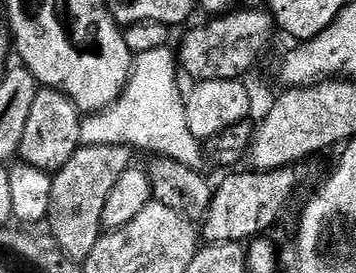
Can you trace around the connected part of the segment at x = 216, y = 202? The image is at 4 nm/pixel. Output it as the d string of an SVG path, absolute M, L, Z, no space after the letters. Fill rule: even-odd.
M294 167L281 168L277 172L246 171L225 177L214 189L209 210L201 220L201 236L206 243L250 242L260 234L267 234L278 222L283 207L290 202L299 184Z

